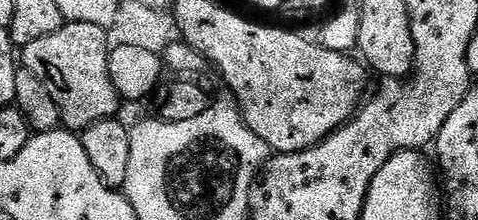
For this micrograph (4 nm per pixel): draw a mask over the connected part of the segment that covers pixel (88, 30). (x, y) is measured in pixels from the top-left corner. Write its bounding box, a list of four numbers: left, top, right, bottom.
[22,22,122,132]

